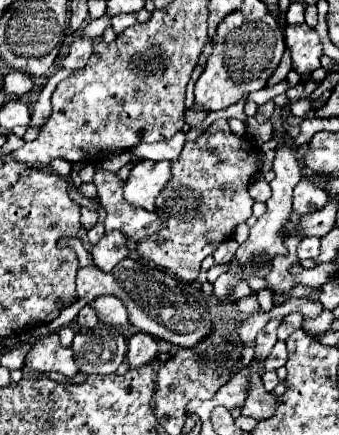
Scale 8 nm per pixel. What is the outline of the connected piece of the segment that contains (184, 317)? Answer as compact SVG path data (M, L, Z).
M124 258L116 266L116 270L108 274L104 274L96 266L80 268L76 276L76 292L78 292L78 302L62 310L58 318L52 322L21 333L18 336L20 342L28 343L37 336L50 334L69 325L88 302L92 302L96 296L102 296L102 294L120 298L128 310L130 324L136 326L140 332L146 332L158 340L166 340L182 348L194 348L196 344L206 340L214 330L208 306L216 304L216 298L204 294L198 282L178 282L176 278L170 278L162 270L150 270L148 266L130 258Z

